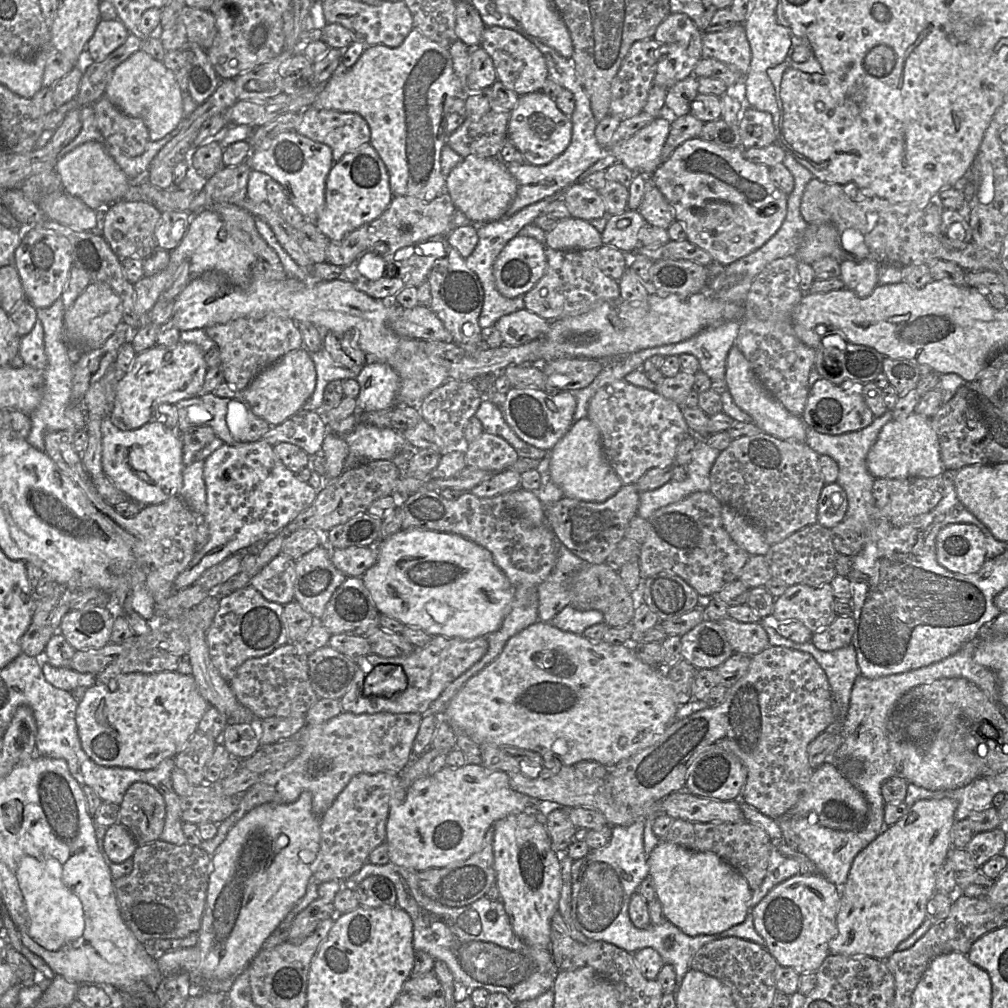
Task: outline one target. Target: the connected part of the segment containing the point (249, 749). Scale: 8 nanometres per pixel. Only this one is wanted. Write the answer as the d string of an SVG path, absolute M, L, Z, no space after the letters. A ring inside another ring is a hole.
M258 720L249 723L228 723L221 740L231 756L244 760L252 756L262 745Z

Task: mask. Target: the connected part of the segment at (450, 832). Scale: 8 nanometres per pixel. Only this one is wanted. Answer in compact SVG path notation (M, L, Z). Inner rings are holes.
M465 764L458 768L445 766L436 773L416 780L406 790L405 798L390 810L386 824L386 844L389 862L396 865L424 871L442 868L456 861L463 861L479 852L486 831L493 823L510 814L521 812L549 813L557 804L538 801L511 788L509 778L502 771L489 770L483 765Z

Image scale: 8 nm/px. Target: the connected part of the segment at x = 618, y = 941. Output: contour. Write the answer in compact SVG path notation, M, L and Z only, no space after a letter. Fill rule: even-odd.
M637 820L627 826L614 826L612 838L607 846L590 851L585 857L574 861L571 870L571 916L579 932L588 939L613 944L632 954L646 947L655 949L665 964L673 966L677 988L681 986L684 976L691 967L692 957L707 943L726 937L738 937L753 941L766 949L765 940L755 929L751 911L741 924L714 935L688 936L669 920L661 925L651 923L646 929L636 928L629 917L628 907L632 895L638 891L641 882L649 875L643 840L644 828L644 820ZM667 938L674 940L671 949L664 947Z

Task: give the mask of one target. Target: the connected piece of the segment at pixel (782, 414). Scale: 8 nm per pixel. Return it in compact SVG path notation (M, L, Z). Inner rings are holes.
M733 345L726 360L726 383L728 391L736 405L753 418L759 429L775 438L786 441L804 443L807 427L802 417L791 414L771 393L763 386L755 375L751 364L736 345Z

